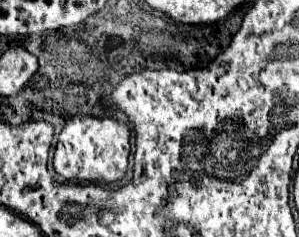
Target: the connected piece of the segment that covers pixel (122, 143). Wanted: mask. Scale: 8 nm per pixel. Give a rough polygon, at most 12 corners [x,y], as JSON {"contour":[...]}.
{"contour":[[74,117],[58,135],[54,171],[66,181],[118,183],[130,129]]}

